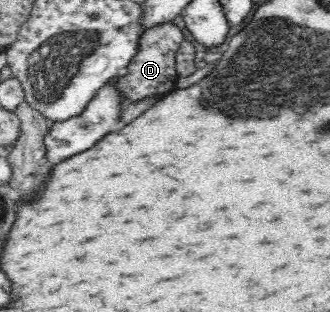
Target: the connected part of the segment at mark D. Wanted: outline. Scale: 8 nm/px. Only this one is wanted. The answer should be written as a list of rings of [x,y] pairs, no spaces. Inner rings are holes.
[[[165,22],[154,25],[146,29],[138,42],[138,52],[130,58],[130,65],[118,75],[117,88],[121,98],[123,98],[124,107],[137,103],[146,98],[155,98],[157,101],[162,100],[168,93],[174,92],[178,84],[178,70],[177,70],[177,52],[180,45],[184,42],[184,34],[178,25],[172,22]]]

